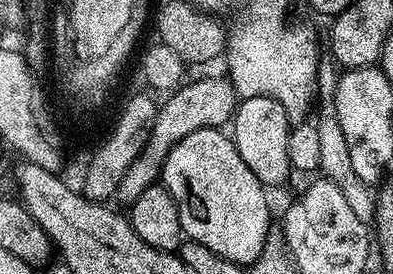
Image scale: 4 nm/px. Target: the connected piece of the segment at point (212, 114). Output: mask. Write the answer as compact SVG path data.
M229 77L198 78L195 82L189 82L179 86L167 97L170 99L166 103L163 101L159 105L154 127L144 148L136 156L136 160L132 160L128 172L124 172L124 180L120 180L120 188L116 195L117 201L120 200L123 204L135 202L147 188L155 186L162 177L164 160L168 156L168 152L177 142L184 140L184 136L197 130L225 127L225 122L227 125L233 119L240 99Z

